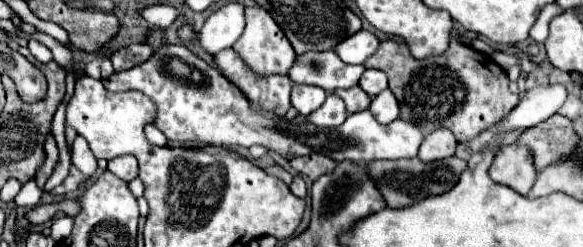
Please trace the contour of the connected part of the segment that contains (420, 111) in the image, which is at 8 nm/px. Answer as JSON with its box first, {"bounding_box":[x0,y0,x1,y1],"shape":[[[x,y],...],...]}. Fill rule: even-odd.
{"bounding_box":[364,39,518,143],"shape":[[[452,39],[448,51],[442,57],[424,61],[416,61],[410,55],[406,43],[382,41],[376,53],[364,61],[364,67],[374,67],[388,75],[390,91],[400,103],[400,119],[416,123],[424,133],[446,127],[460,143],[470,141],[484,129],[492,127],[518,103],[518,95],[508,89],[510,81],[504,69],[492,61],[490,77],[490,57],[468,45],[462,45],[458,39]]]}

